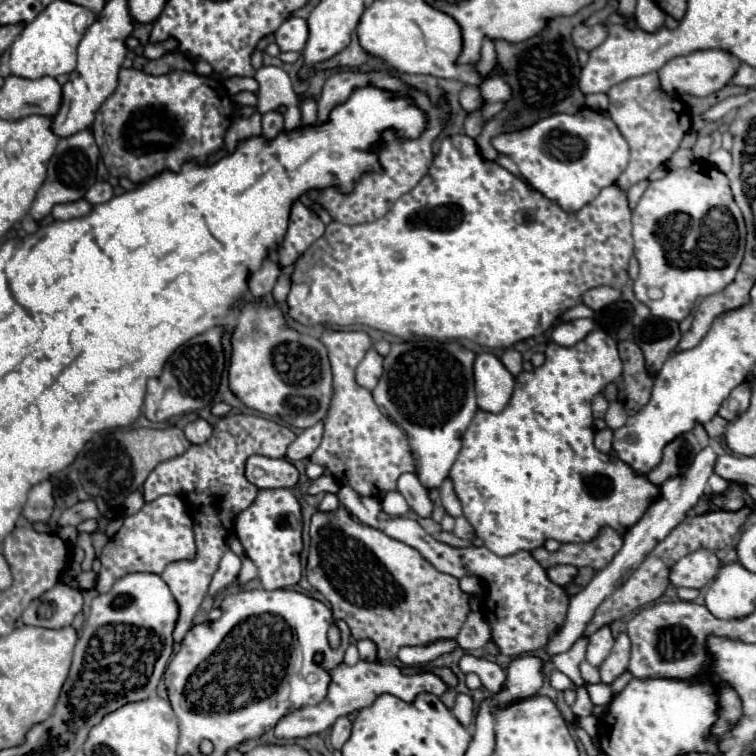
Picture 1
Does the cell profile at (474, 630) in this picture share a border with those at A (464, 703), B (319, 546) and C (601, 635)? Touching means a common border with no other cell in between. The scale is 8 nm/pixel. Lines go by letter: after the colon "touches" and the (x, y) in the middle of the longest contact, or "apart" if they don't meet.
A: apart
B: touches (462, 625)
C: apart

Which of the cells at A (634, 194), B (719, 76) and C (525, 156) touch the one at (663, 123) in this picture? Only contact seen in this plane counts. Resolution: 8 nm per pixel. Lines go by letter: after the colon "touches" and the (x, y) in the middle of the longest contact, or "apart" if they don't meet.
A: touches (633, 186)
B: touches (663, 91)
C: touches (625, 141)

